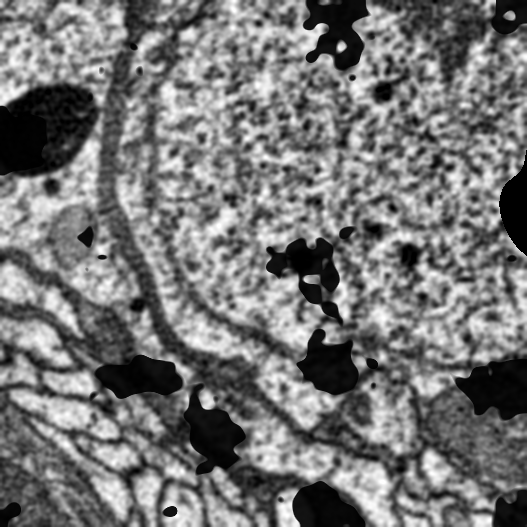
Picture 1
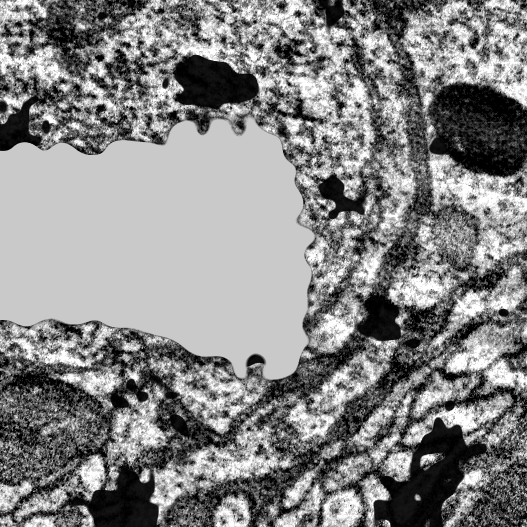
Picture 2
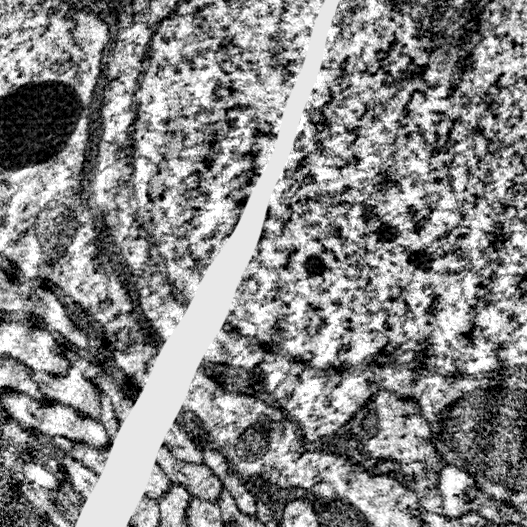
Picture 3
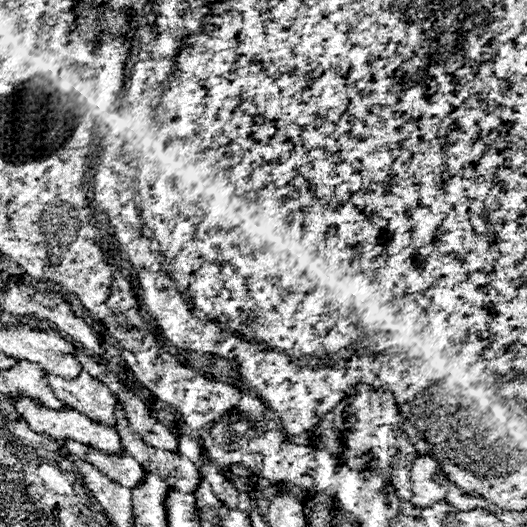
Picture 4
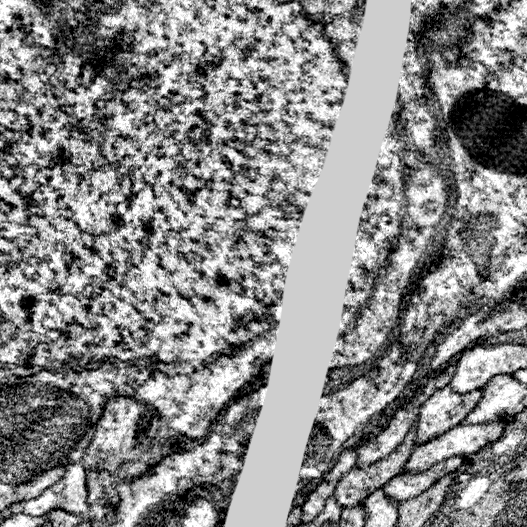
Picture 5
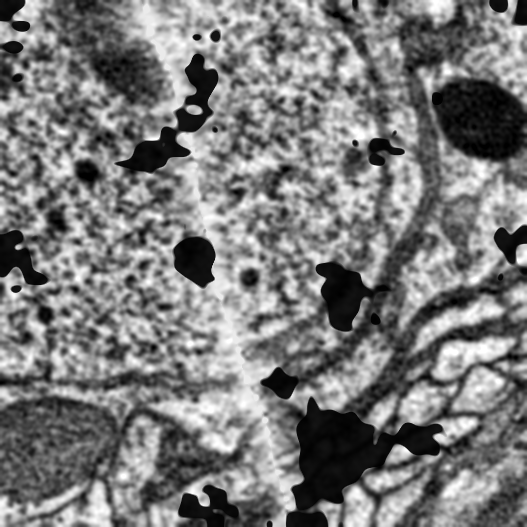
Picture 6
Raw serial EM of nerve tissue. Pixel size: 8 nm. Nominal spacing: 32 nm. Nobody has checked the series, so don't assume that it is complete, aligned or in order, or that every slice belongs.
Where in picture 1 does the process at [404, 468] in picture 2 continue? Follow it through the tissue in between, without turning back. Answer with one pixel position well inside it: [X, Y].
[119, 457]

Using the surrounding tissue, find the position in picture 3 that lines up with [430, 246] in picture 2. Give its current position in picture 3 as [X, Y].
[81, 241]

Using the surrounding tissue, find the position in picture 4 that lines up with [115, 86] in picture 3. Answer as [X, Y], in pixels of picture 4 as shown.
[137, 101]

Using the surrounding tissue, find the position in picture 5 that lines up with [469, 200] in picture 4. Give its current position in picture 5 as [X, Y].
[44, 187]

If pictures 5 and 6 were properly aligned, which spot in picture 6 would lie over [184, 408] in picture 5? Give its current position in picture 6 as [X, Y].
[212, 422]

